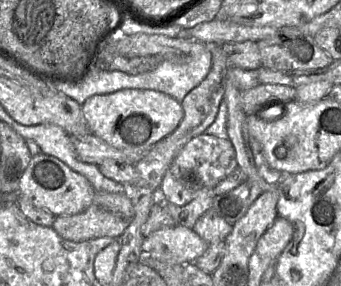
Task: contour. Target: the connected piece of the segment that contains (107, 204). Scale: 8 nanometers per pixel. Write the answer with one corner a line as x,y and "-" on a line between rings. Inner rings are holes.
96,191
86,210
74,215
55,217
51,228
62,238
75,242
101,237
120,238
133,216
133,203
128,195

